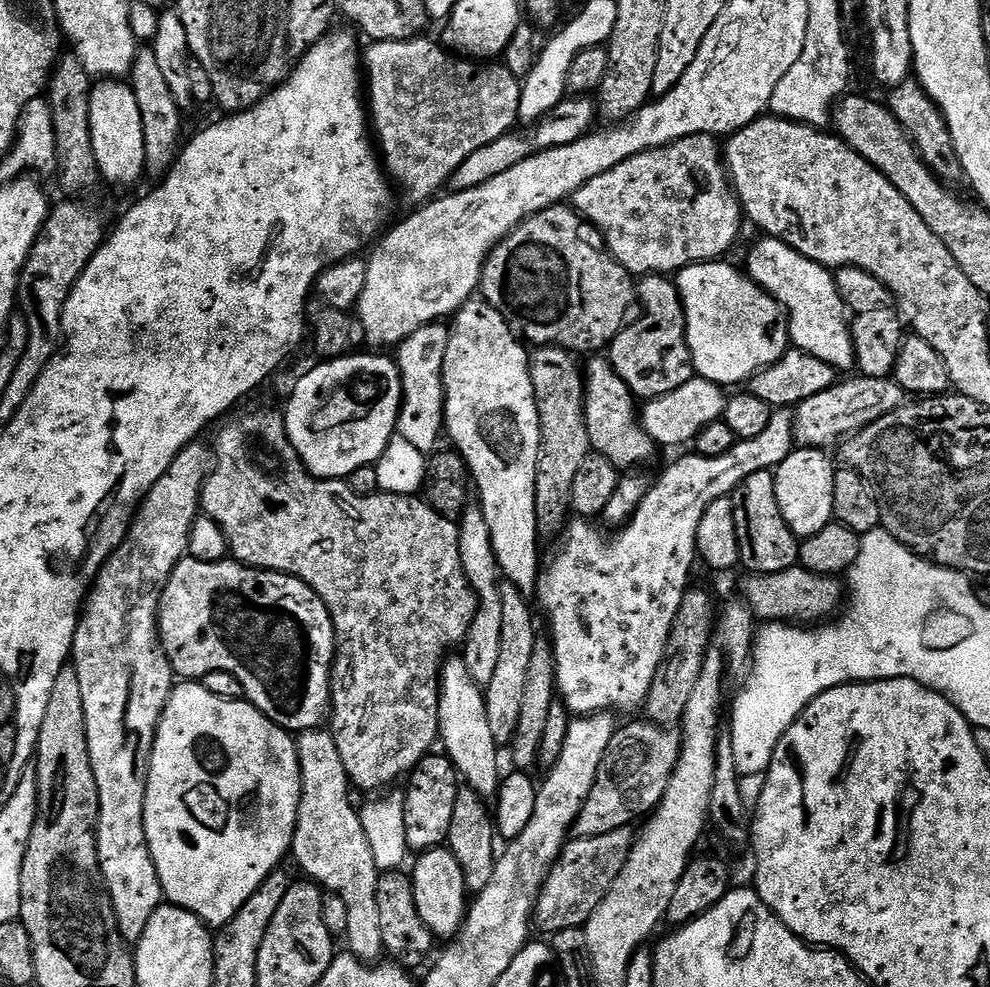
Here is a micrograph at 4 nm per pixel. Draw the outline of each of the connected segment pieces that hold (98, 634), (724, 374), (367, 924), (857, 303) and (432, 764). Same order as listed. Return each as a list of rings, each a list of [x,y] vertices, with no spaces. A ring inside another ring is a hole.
[[[193,442],[188,444],[176,455],[174,462],[170,462],[166,474],[162,474],[162,478],[158,478],[158,482],[154,482],[154,486],[144,495],[140,507],[136,510],[136,515],[132,517],[132,525],[128,528],[127,534],[124,535],[124,543],[117,546],[112,551],[111,558],[100,567],[100,573],[96,575],[94,587],[89,591],[86,603],[83,605],[80,621],[76,623],[76,633],[74,634],[70,657],[71,667],[76,669],[78,683],[80,689],[82,689],[82,710],[86,714],[86,726],[84,729],[86,730],[86,742],[90,750],[90,766],[94,770],[94,782],[98,782],[98,802],[100,803],[100,813],[96,823],[98,862],[104,875],[104,887],[108,889],[108,897],[114,906],[118,930],[122,934],[122,938],[129,942],[138,942],[142,938],[142,934],[146,930],[146,922],[150,922],[154,910],[158,910],[165,899],[164,891],[160,885],[160,875],[156,872],[156,863],[152,860],[150,846],[146,838],[146,830],[144,829],[144,803],[146,802],[146,786],[148,785],[148,760],[152,756],[152,744],[156,741],[156,726],[160,723],[160,715],[164,713],[164,707],[174,687],[174,673],[164,653],[164,647],[160,645],[160,637],[156,627],[156,613],[160,610],[160,595],[166,586],[166,582],[172,577],[174,566],[178,566],[178,562],[184,559],[188,551],[188,539],[190,538],[192,523],[194,523],[198,513],[201,511],[200,492],[204,488],[204,482],[208,479],[210,471],[210,448],[209,445],[207,448],[206,445],[200,443]]]
[[[705,262],[702,264],[691,264],[685,268],[681,268],[675,273],[676,289],[680,292],[680,300],[684,303],[684,321],[688,327],[688,345],[690,346],[690,354],[692,355],[692,366],[695,375],[702,380],[709,380],[721,386],[729,386],[728,384],[740,384],[751,381],[752,377],[757,376],[763,368],[770,367],[774,362],[778,362],[784,355],[790,351],[790,337],[788,335],[788,322],[786,313],[780,304],[768,293],[767,290],[761,288],[760,285],[752,281],[752,277],[740,272],[732,264],[724,264],[725,262]]]
[[[327,727],[299,733],[295,742],[302,790],[291,855],[296,855],[309,881],[346,902],[349,910],[347,951],[365,962],[379,961],[385,955],[382,920],[378,918],[376,897],[382,873],[376,867],[374,854],[370,854],[370,842],[360,821],[357,805],[352,805],[353,793],[350,791],[346,766],[342,766],[342,757],[338,755],[338,742],[334,742]]]
[[[837,268],[834,275],[850,317],[852,345],[856,348],[855,367],[859,375],[870,378],[891,377],[900,353],[900,345],[906,339],[906,324],[897,301],[885,284],[878,282],[878,278],[861,268]]]
[[[429,754],[419,760],[407,777],[408,793],[403,793],[406,842],[412,854],[439,848],[450,834],[450,821],[454,818],[454,798],[462,787],[456,767],[447,755]]]

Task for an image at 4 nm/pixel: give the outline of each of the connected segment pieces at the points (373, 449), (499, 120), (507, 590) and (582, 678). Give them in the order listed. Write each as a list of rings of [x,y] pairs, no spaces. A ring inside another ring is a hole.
[[[349,354],[347,356],[338,356],[334,360],[324,360],[320,362],[317,368],[312,368],[296,385],[292,388],[292,397],[288,400],[288,408],[283,409],[284,421],[286,422],[286,434],[288,441],[292,444],[297,457],[304,463],[305,468],[313,476],[318,476],[322,480],[339,480],[348,478],[351,472],[356,472],[359,468],[375,465],[380,456],[386,450],[388,443],[397,435],[397,420],[399,418],[401,401],[403,398],[403,382],[400,380],[400,370],[397,361],[388,354],[376,354],[380,356],[356,356]]]
[[[424,39],[377,40],[369,43],[367,45],[369,48],[365,47],[362,52],[362,68],[366,73],[366,92],[370,97],[370,124],[374,129],[375,139],[378,141],[378,152],[382,157],[383,167],[386,169],[387,175],[398,185],[398,188],[398,183],[400,183],[405,198],[413,200],[413,205],[416,206],[431,201],[441,191],[439,188],[451,181],[458,166],[462,166],[466,162],[466,158],[470,158],[470,154],[482,150],[482,146],[490,146],[490,142],[509,135],[515,129],[512,127],[520,120],[520,89],[522,87],[521,77],[519,75],[516,77],[510,69],[503,68],[500,62],[477,62],[471,58],[461,58],[459,55],[450,54],[449,49],[441,46],[437,41],[436,45],[434,41]]]
[[[504,582],[500,585],[500,598],[502,602],[502,636],[501,650],[499,651],[498,666],[494,669],[494,678],[484,688],[484,701],[486,702],[486,718],[490,722],[490,731],[494,733],[497,745],[511,745],[512,736],[518,730],[518,713],[522,707],[522,693],[526,686],[526,670],[530,666],[530,654],[534,650],[534,642],[538,635],[536,624],[532,621],[532,608],[528,605],[529,597],[514,585]]]
[[[777,408],[770,418],[770,426],[766,426],[758,438],[738,442],[718,458],[689,454],[674,461],[660,477],[655,477],[637,512],[615,533],[617,536],[603,536],[592,528],[591,519],[569,519],[558,537],[560,545],[556,553],[549,560],[547,557],[546,567],[541,571],[538,593],[548,615],[547,631],[556,659],[556,690],[573,717],[643,709],[656,684],[660,665],[664,663],[674,618],[690,587],[692,563],[698,560],[696,535],[702,514],[718,498],[735,493],[749,474],[775,470],[794,451],[795,438],[795,411]]]

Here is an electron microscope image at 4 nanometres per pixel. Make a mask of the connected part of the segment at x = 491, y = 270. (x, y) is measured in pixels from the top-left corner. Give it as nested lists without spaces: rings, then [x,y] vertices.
[[[568,206],[547,208],[538,214],[529,216],[528,219],[520,223],[505,240],[497,244],[494,251],[488,256],[488,261],[484,263],[484,272],[480,276],[479,286],[479,291],[482,293],[483,299],[491,308],[498,310],[498,314],[502,314],[502,318],[506,318],[506,322],[510,325],[513,332],[527,341],[529,345],[566,348],[573,354],[581,354],[580,352],[592,352],[588,354],[603,353],[600,351],[602,351],[603,348],[605,351],[605,349],[611,345],[613,338],[620,333],[621,328],[624,327],[626,321],[629,319],[630,313],[633,311],[634,305],[638,300],[638,288],[634,283],[632,273],[627,272],[627,270],[613,258],[611,252],[601,247],[599,243],[596,245],[595,242],[592,241],[592,236],[594,237],[593,229],[585,223],[579,212]]]

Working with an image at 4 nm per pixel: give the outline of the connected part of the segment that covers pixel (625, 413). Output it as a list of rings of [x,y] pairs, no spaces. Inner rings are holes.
[[[592,358],[586,364],[584,381],[584,417],[590,434],[592,452],[604,456],[618,470],[636,470],[655,452],[658,445],[646,434],[643,423],[638,419],[638,400],[622,382],[622,378],[604,358]]]

